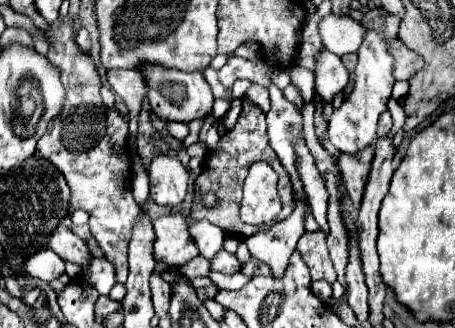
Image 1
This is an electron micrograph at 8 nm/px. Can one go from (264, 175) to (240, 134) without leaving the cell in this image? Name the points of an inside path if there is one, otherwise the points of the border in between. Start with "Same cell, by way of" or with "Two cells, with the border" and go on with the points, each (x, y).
Two cells, with the border (241, 207), (243, 185), (248, 170), (254, 162), (264, 161), (272, 165), (272, 168), (279, 176), (279, 183), (277, 185), (279, 192)

